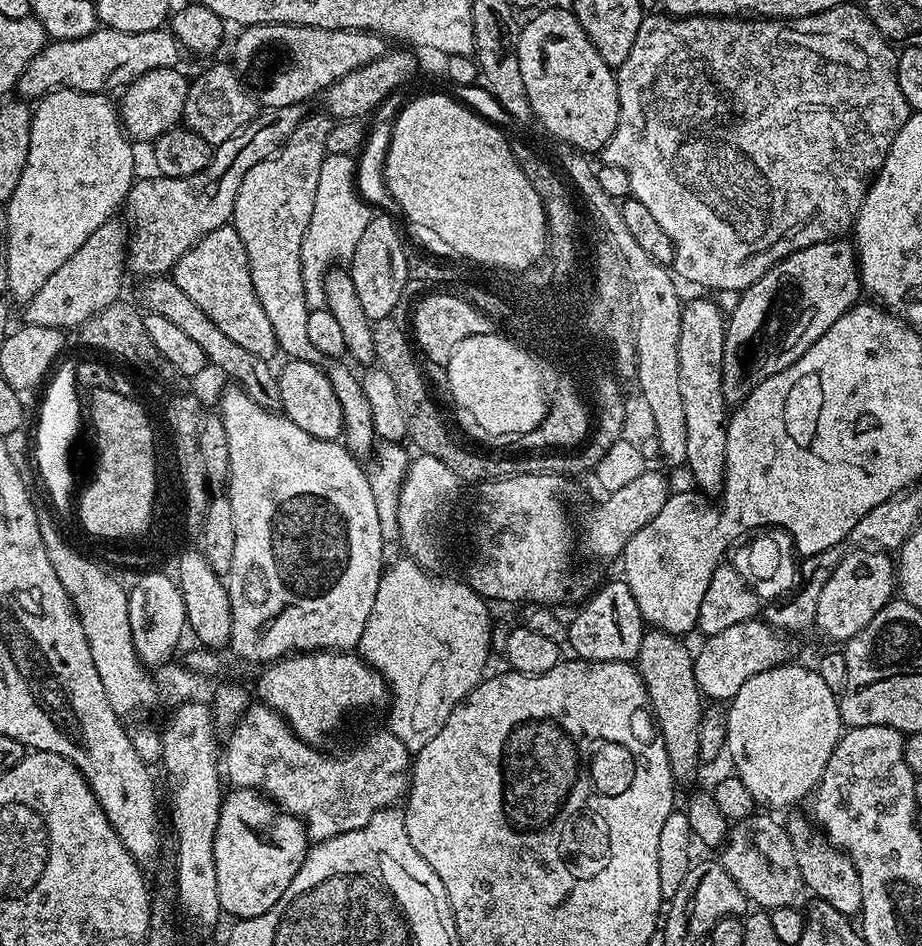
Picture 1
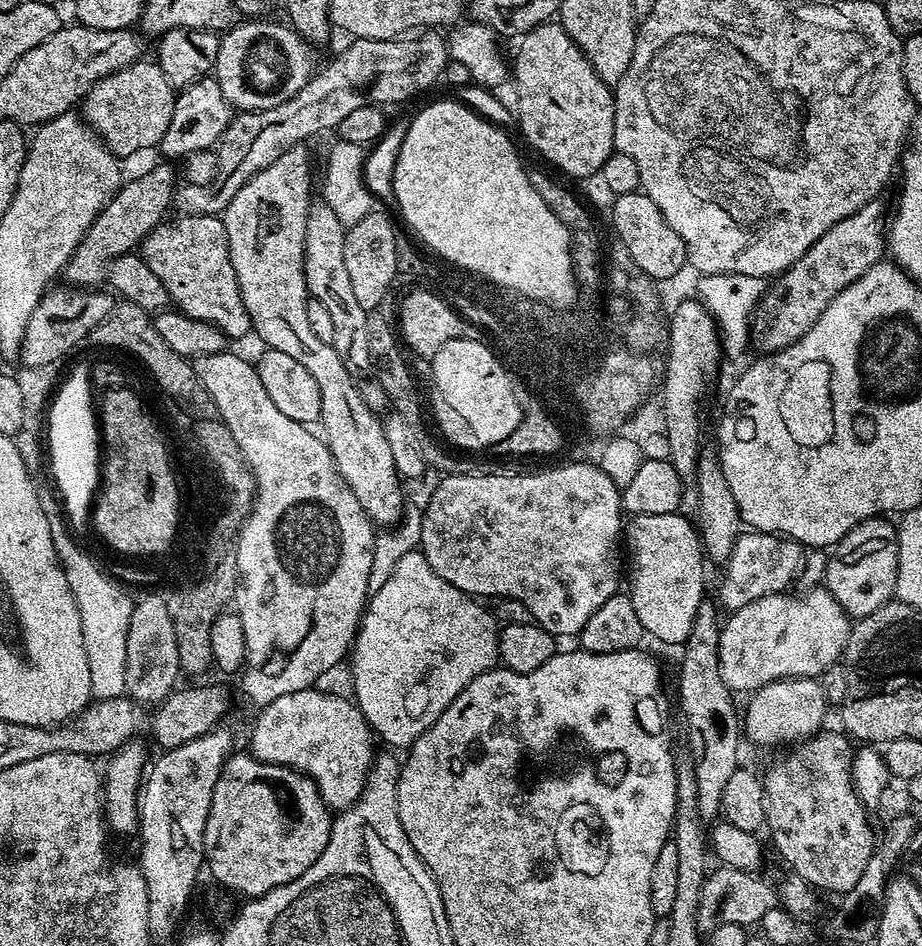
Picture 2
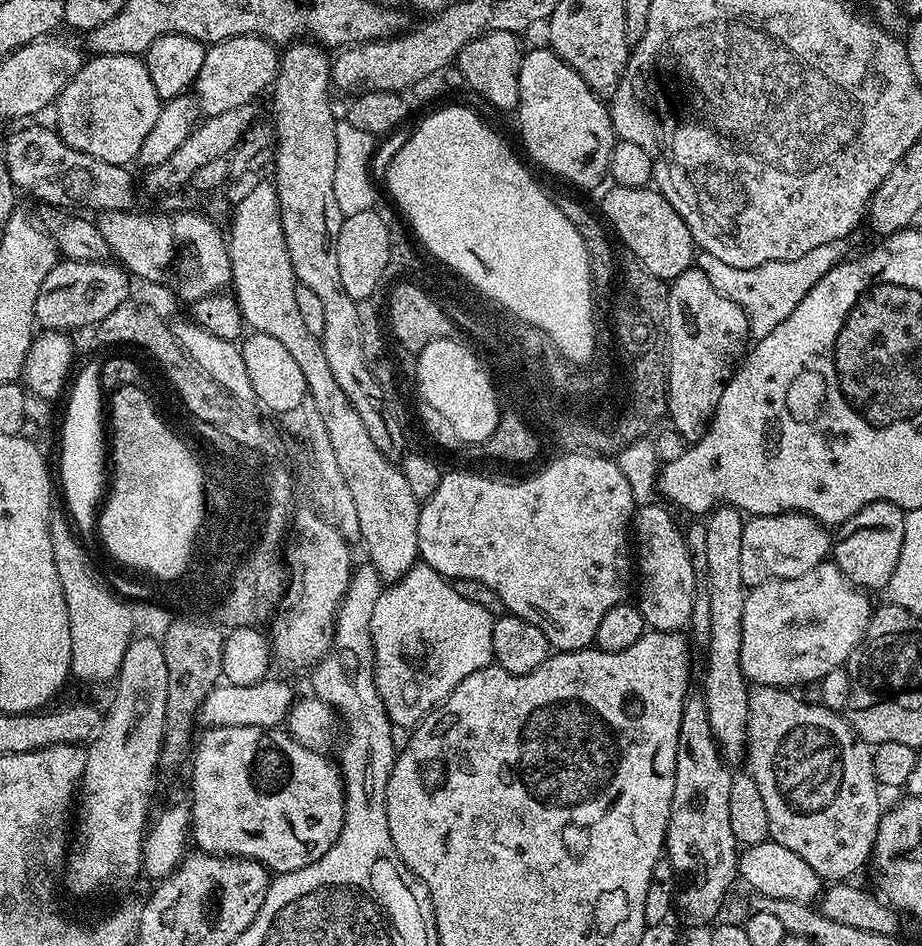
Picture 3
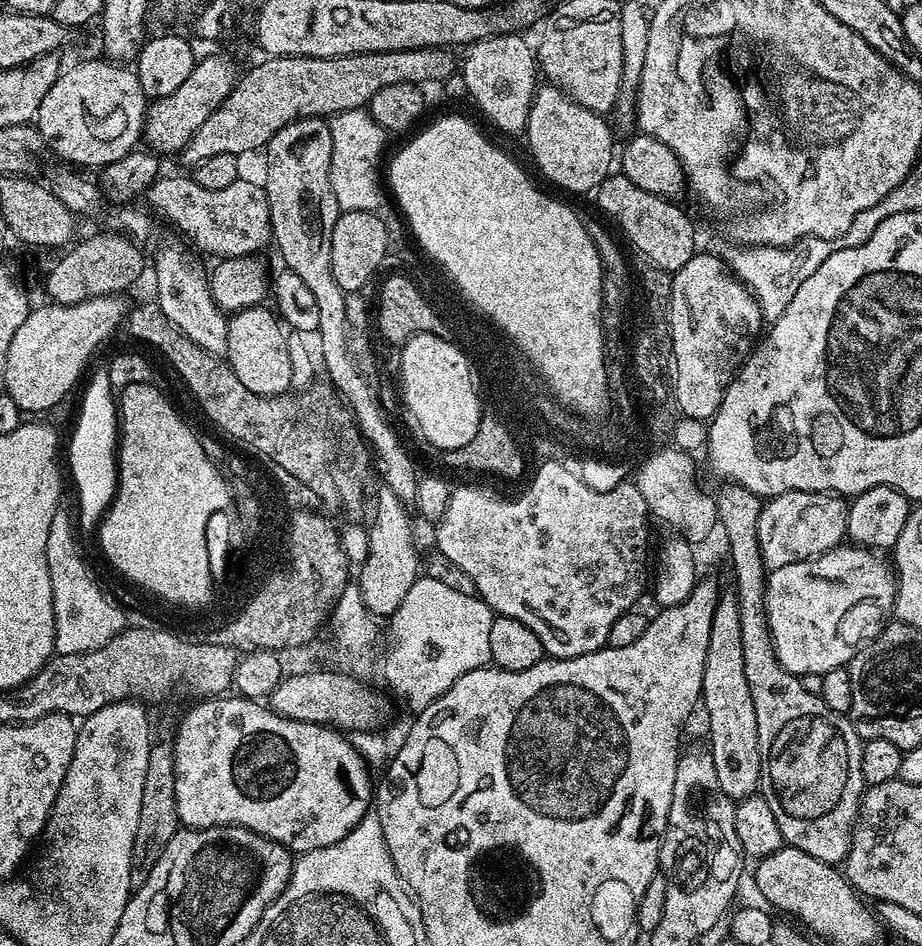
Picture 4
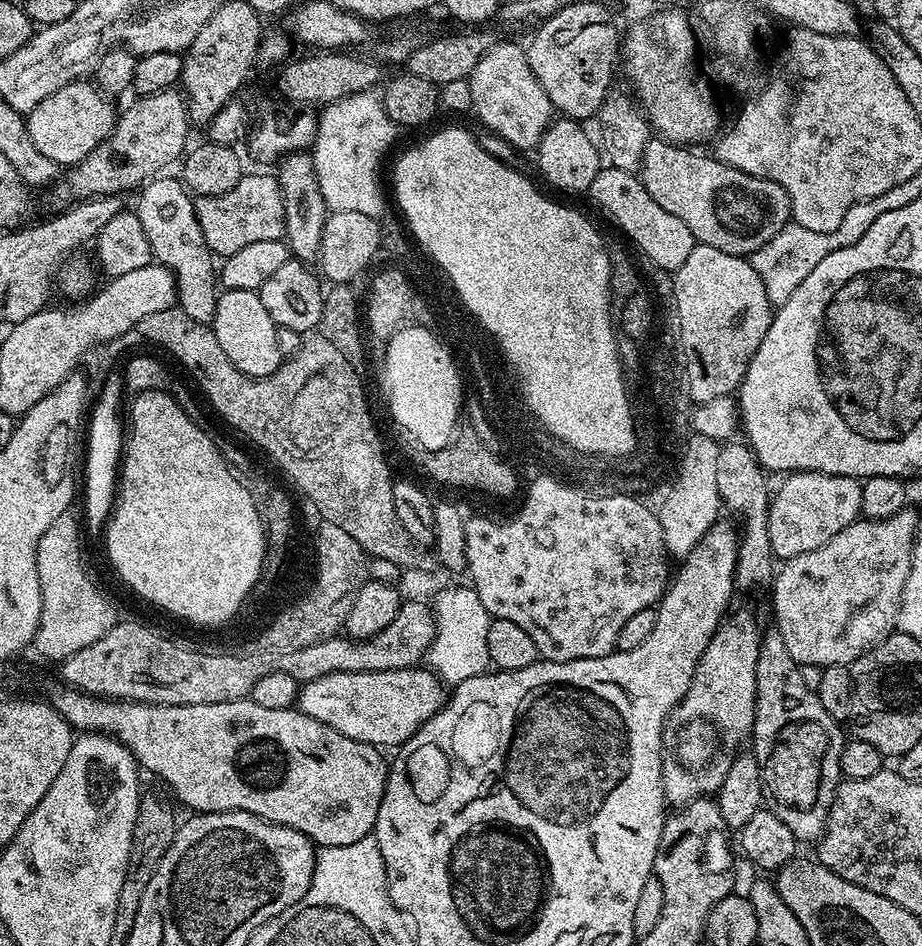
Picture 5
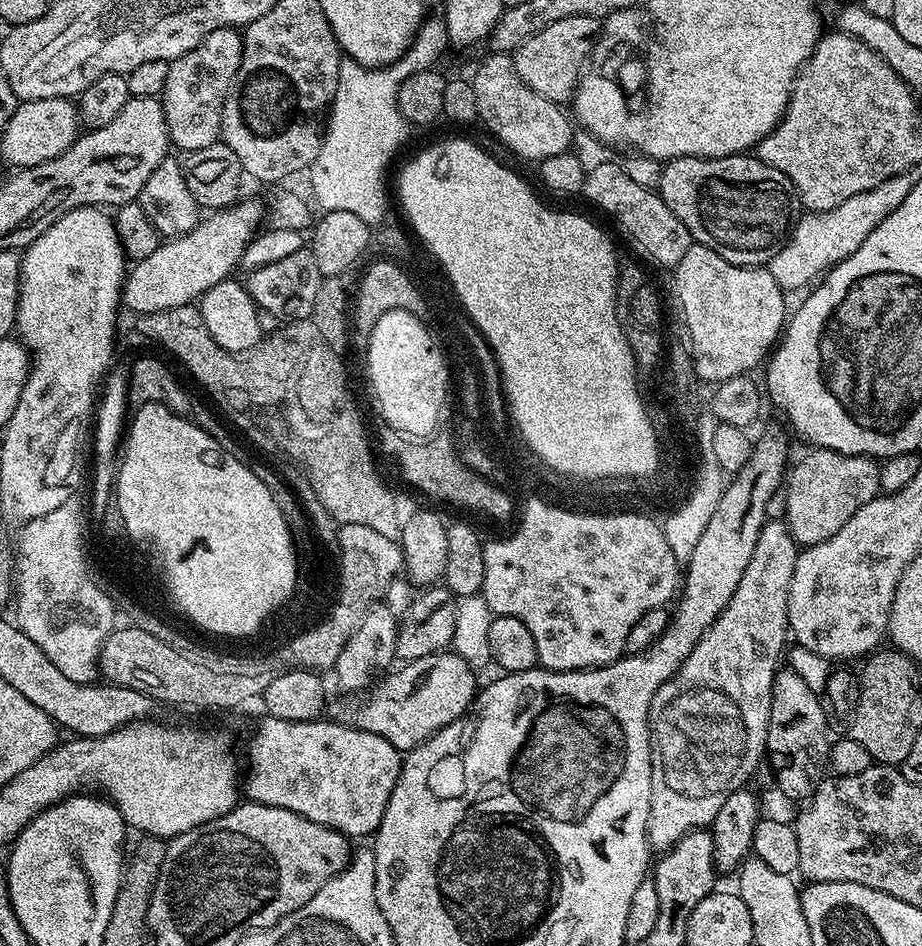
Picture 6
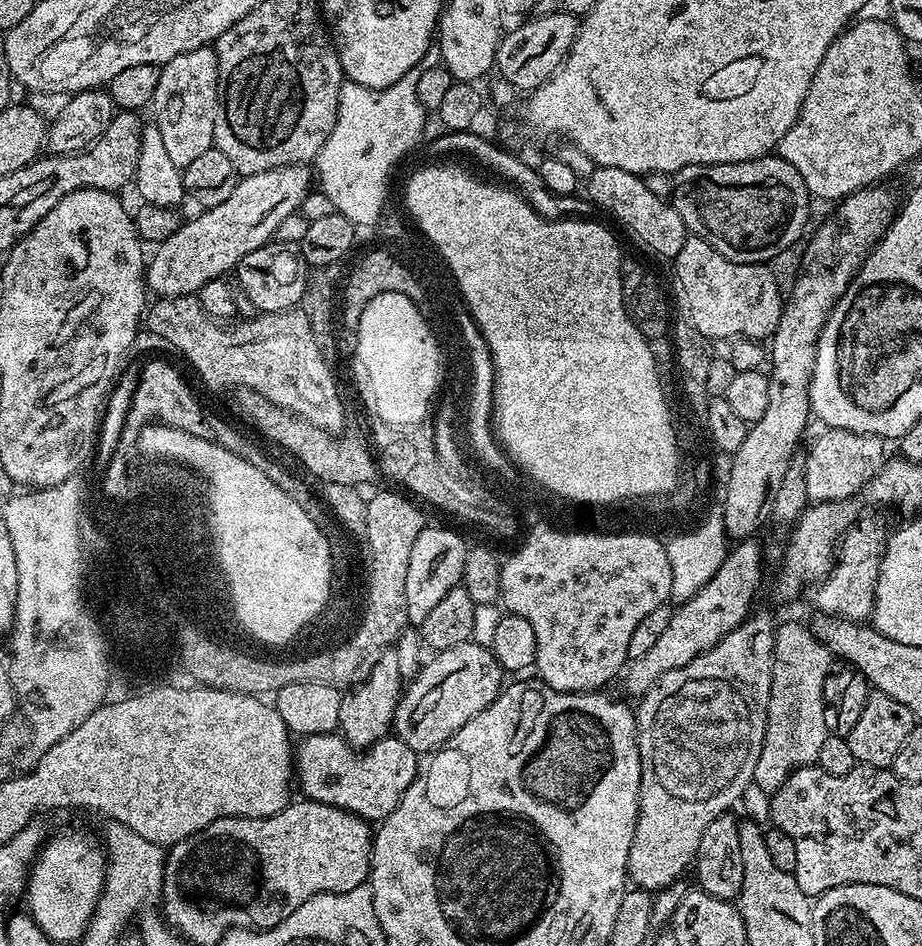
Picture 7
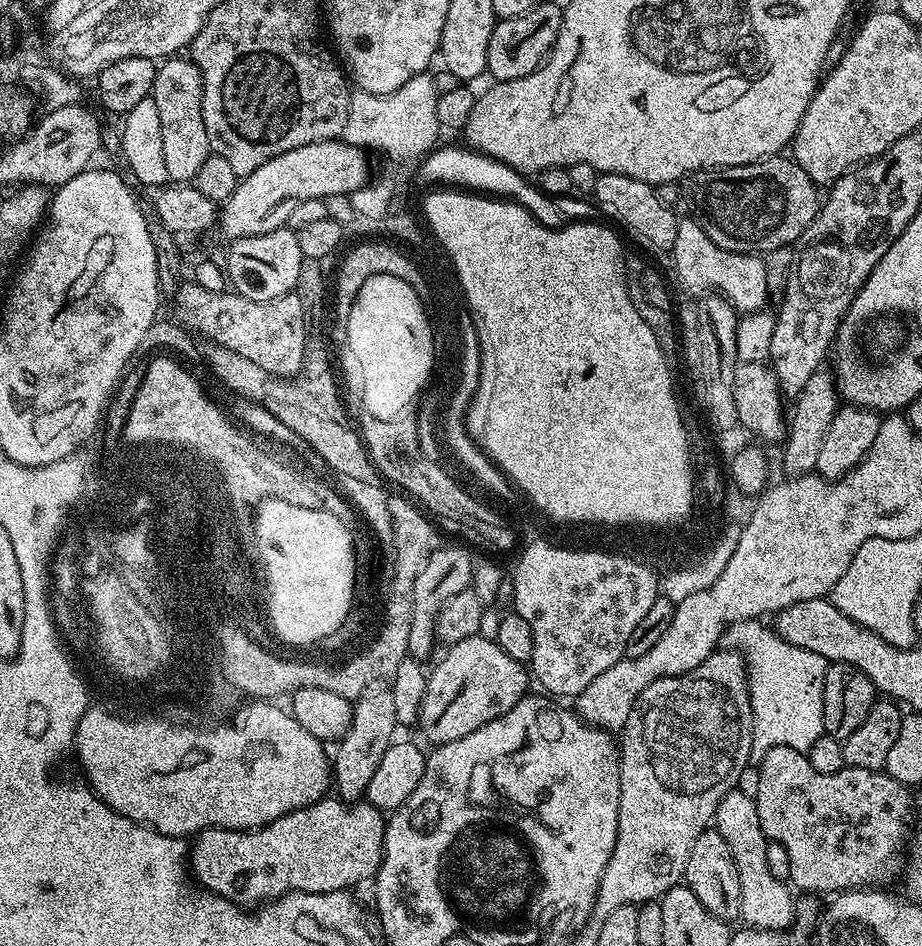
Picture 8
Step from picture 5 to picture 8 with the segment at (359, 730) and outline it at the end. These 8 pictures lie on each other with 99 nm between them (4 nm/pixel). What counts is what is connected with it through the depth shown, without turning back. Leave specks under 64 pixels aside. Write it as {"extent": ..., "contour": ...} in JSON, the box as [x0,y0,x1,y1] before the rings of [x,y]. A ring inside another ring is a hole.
{"extent":[418,634,530,746],"contour":[[[477,634],[451,645],[445,652],[448,653],[437,662],[436,669],[427,673],[427,684],[418,719],[418,728],[424,731],[425,738],[432,746],[466,738],[466,734],[506,714],[506,710],[513,708],[529,691],[528,680],[530,684],[529,669],[514,658],[510,658],[510,654],[506,654],[506,650],[502,650],[502,646],[498,646],[495,640],[487,640],[486,637]]]}

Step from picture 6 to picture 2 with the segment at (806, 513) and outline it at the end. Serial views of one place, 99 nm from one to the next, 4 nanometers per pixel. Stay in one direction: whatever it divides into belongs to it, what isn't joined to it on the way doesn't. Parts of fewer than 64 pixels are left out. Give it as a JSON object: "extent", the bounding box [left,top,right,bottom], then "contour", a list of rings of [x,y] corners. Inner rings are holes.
{"extent":[718,530,802,613],"contour":[[[744,530],[734,542],[734,550],[730,558],[723,565],[724,577],[720,580],[720,598],[718,604],[721,609],[728,608],[729,613],[736,612],[742,606],[750,606],[763,596],[775,592],[784,592],[797,579],[802,567],[802,545],[797,540],[781,538],[770,532]]]}

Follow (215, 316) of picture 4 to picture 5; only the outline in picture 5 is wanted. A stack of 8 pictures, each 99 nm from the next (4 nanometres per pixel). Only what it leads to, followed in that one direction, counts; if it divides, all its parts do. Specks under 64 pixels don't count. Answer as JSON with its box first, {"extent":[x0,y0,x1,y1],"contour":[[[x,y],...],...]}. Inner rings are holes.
{"extent":[134,175,218,324],"contour":[[[157,175],[139,189],[138,195],[140,197],[136,200],[134,211],[138,222],[142,222],[142,230],[146,230],[146,242],[150,242],[150,250],[155,263],[163,264],[164,267],[169,268],[176,278],[176,298],[179,308],[190,318],[208,324],[214,314],[218,295],[218,276],[214,271],[214,264],[212,268],[214,255],[204,243],[202,227],[199,225],[195,214],[193,197],[177,177],[176,181],[174,177],[168,175]]]}

